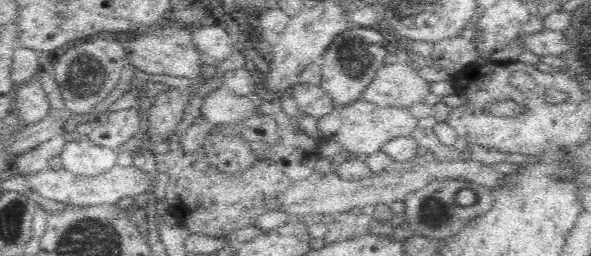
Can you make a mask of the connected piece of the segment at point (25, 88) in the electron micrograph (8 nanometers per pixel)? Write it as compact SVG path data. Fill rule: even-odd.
M36 79L20 84L16 91L16 109L27 124L42 121L51 114L51 103L45 89Z

